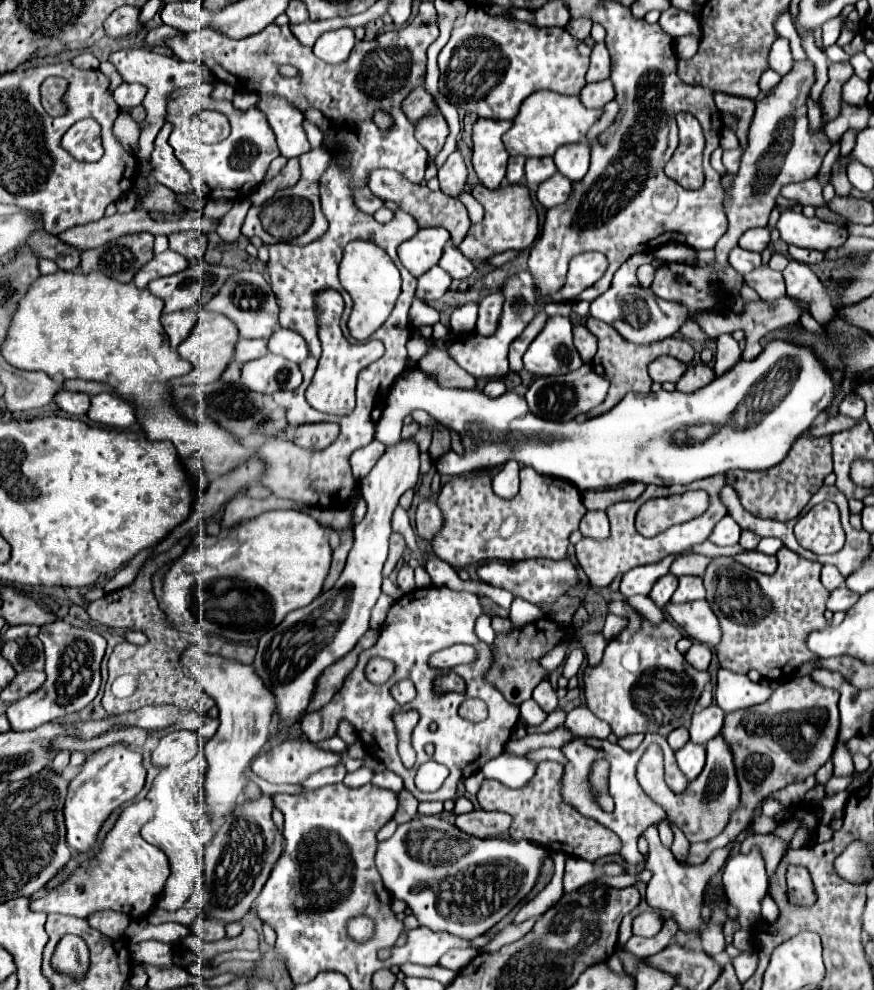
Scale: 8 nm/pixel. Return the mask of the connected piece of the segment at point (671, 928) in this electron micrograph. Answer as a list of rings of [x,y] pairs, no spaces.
[[[667,918],[665,924],[663,924],[663,928],[659,930],[657,936],[653,936],[653,938],[633,936],[623,948],[629,950],[629,952],[635,954],[635,956],[641,956],[641,958],[653,956],[653,954],[661,952],[665,946],[669,946],[669,942],[673,940],[673,936],[675,936],[677,930],[679,930],[679,928],[675,926],[675,920],[673,920],[673,918]]]

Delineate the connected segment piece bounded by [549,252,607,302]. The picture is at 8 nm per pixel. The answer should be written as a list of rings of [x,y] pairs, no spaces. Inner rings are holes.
[[[585,252],[579,254],[571,260],[569,272],[567,272],[567,284],[553,294],[549,300],[551,302],[561,302],[561,300],[571,300],[577,294],[581,294],[585,288],[593,286],[607,270],[607,258],[597,252]]]

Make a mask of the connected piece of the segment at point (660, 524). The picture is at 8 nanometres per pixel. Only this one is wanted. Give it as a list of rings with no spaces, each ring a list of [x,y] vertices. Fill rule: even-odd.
[[[685,492],[679,496],[655,498],[641,506],[635,526],[643,536],[657,536],[663,530],[701,516],[709,506],[707,492]]]

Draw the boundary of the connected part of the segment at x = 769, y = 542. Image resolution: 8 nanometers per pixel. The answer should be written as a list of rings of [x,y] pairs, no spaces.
[[[761,538],[759,548],[755,548],[755,552],[761,552],[761,554],[777,554],[781,548],[783,548],[783,542],[781,540],[777,540],[777,538]]]

